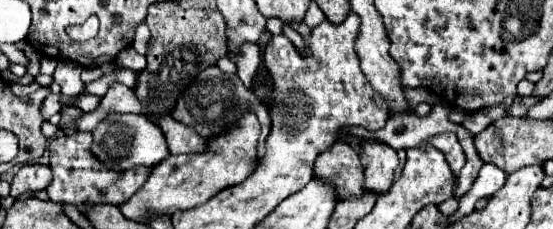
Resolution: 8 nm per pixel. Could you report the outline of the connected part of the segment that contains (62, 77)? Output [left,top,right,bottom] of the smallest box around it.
[53,61,85,95]

